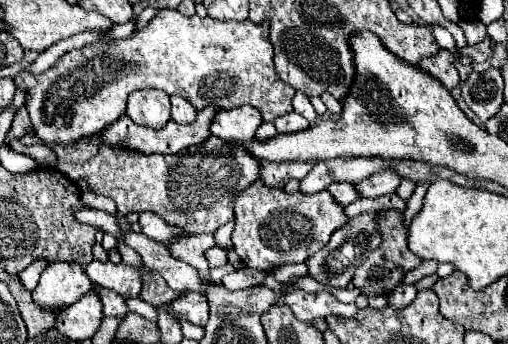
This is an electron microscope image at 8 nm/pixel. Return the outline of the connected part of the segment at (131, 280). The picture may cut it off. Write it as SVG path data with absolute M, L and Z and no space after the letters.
M92 260L84 270L94 284L102 288L110 288L124 298L136 298L138 292L142 290L140 274L132 266Z

